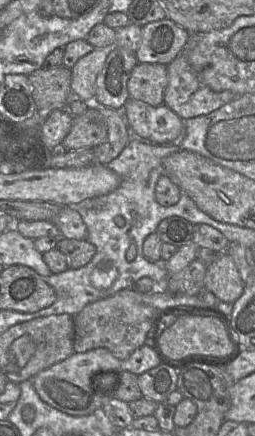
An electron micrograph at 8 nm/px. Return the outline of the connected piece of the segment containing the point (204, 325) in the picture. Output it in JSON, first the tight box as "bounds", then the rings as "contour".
{"bounds":[157,316,236,360],"contour":[[[181,316],[157,338],[162,354],[173,360],[182,360],[195,355],[226,357],[236,350],[236,341],[224,319],[218,316]]]}

